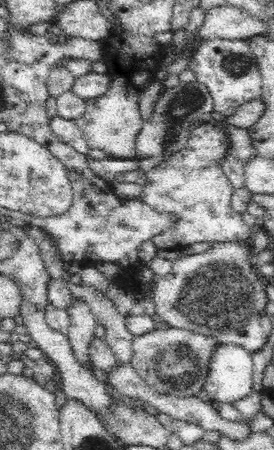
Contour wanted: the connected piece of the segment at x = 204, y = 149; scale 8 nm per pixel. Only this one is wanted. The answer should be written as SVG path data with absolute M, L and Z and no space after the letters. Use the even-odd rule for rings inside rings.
M198 122L191 130L189 143L187 142L185 149L173 153L173 155L162 161L158 167L151 169L151 171L145 174L147 181L142 185L142 192L139 198L159 213L170 214L178 219L176 224L173 224L163 233L157 234L150 239L157 248L181 250L183 247L187 247L187 245L203 243L203 241L211 243L226 241L241 242L254 235L255 227L247 222L243 222L241 214L231 208L233 186L231 186L231 182L229 182L220 166L220 161L229 154L227 152L227 149L230 147L229 143L230 141L227 133L225 133L225 129L219 129L219 127L207 124L206 122Z

